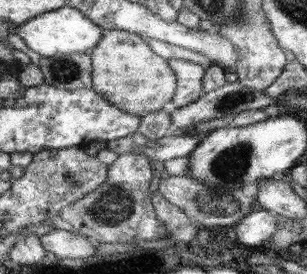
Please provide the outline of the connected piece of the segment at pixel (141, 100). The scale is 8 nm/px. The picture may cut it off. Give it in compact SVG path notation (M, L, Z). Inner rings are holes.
M118 28L104 29L103 39L90 56L93 60L93 89L120 110L143 117L172 105L179 83L176 73L139 34Z

